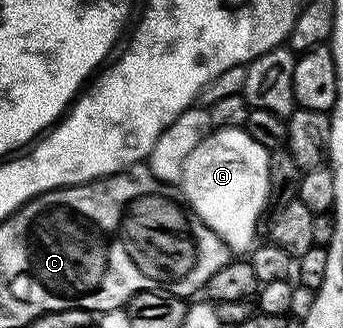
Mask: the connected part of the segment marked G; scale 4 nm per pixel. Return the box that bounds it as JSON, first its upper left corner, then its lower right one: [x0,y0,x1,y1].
[180,127,271,253]

